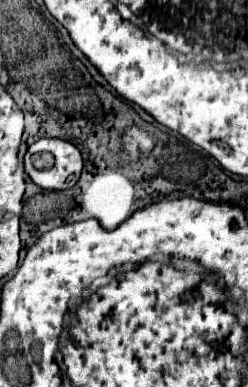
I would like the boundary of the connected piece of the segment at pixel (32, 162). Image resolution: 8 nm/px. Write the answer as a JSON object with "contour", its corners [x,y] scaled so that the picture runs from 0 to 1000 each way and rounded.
{"contour":[[[157,359],[101,395],[101,442],[173,488],[246,494],[294,483],[278,457],[327,452],[319,385],[254,359]]]}

